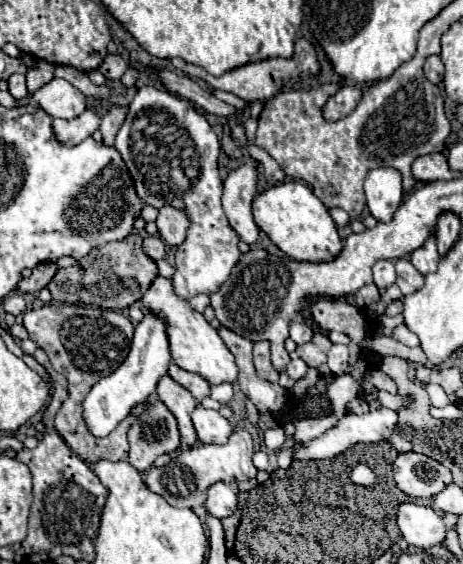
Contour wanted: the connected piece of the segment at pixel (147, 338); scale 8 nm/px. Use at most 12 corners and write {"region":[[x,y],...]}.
{"region":[[146,310],[128,358],[98,380],[84,418],[98,438],[148,400],[172,356],[166,324]]}

